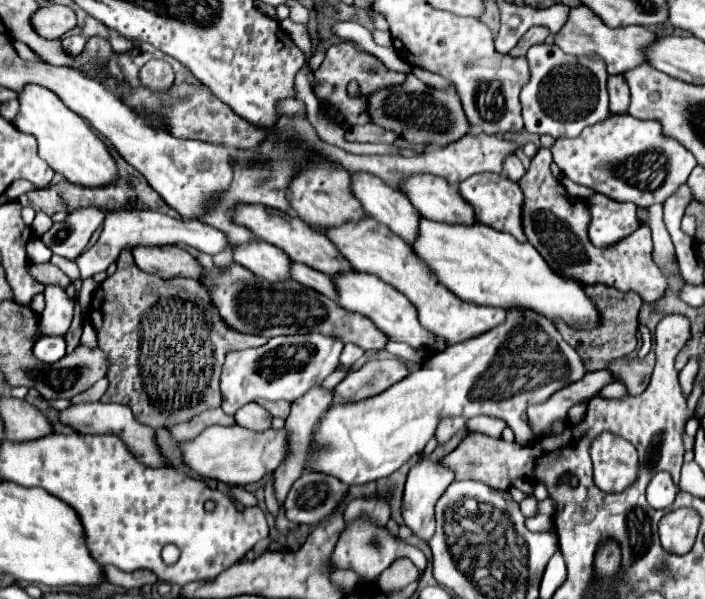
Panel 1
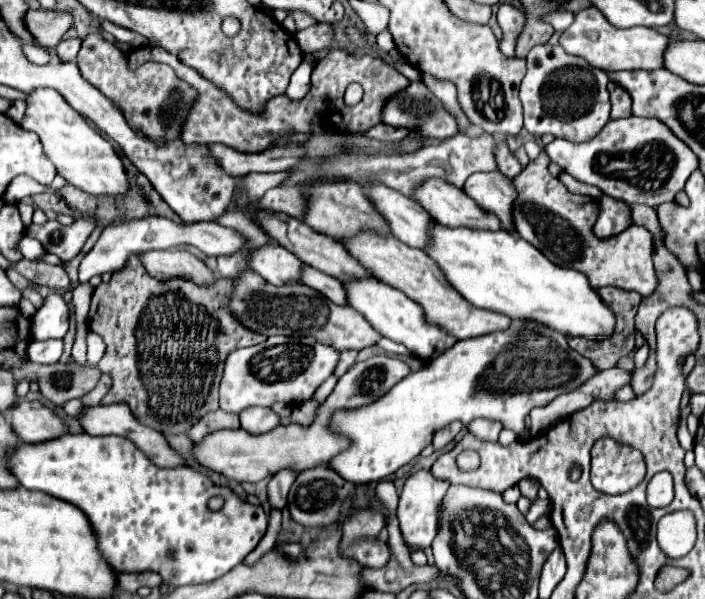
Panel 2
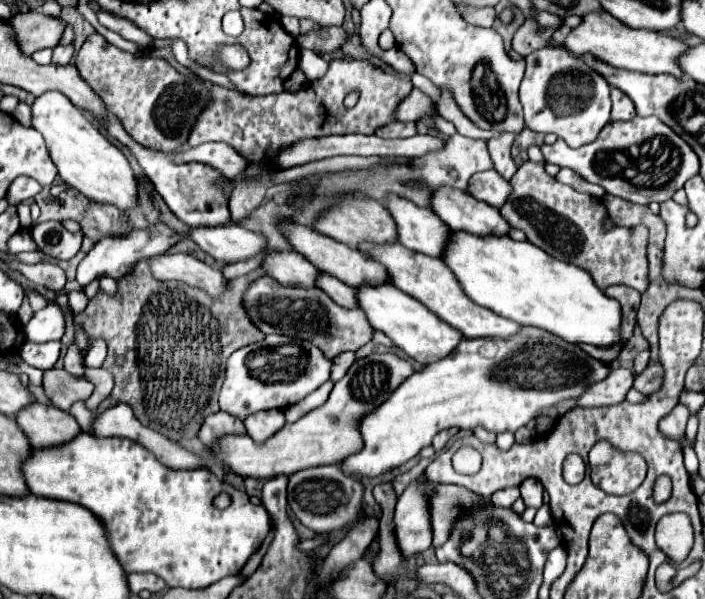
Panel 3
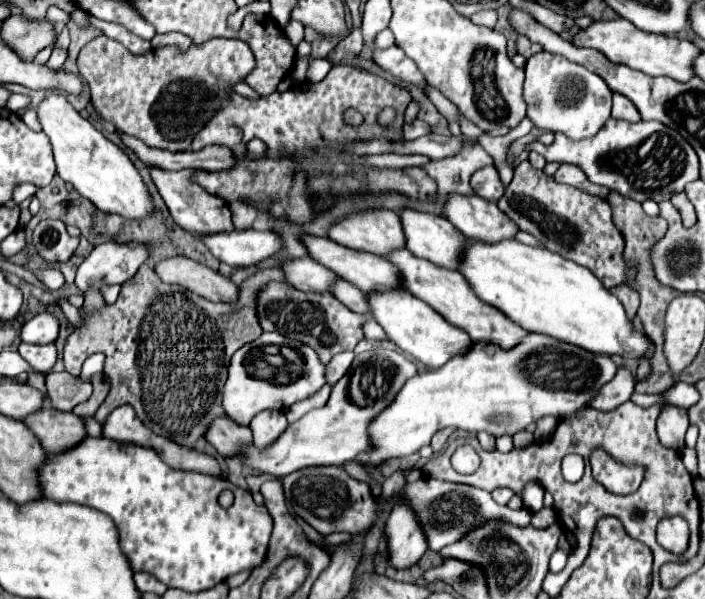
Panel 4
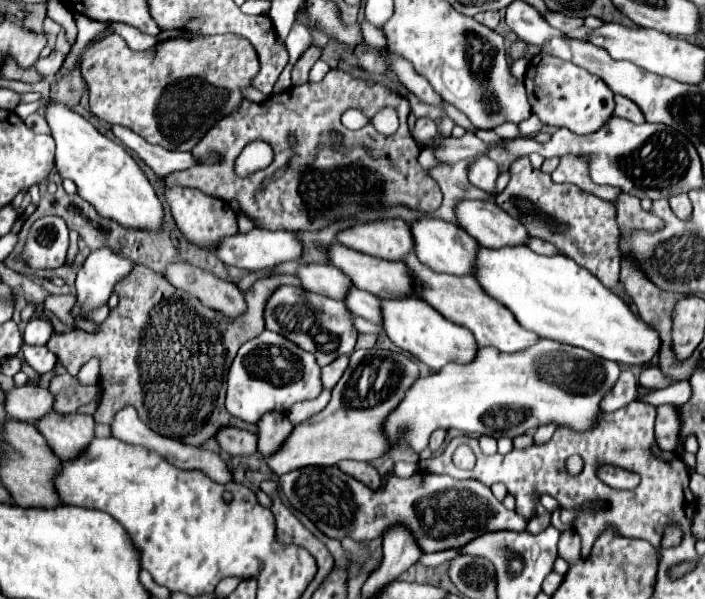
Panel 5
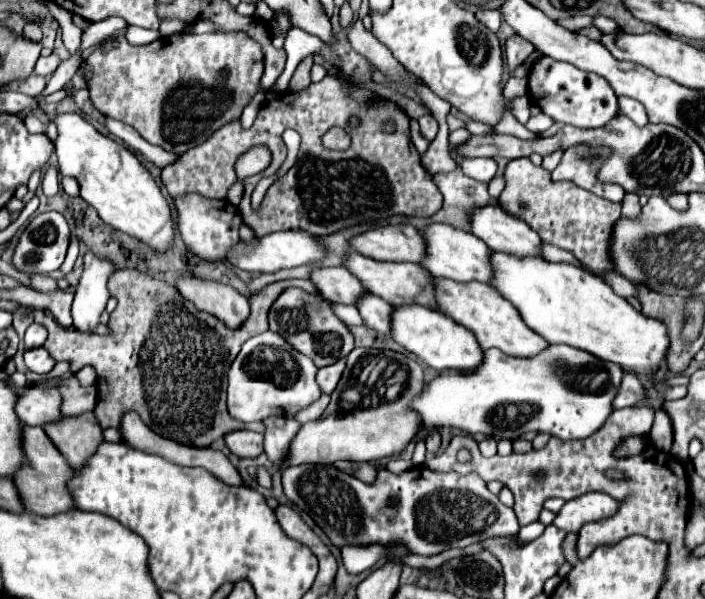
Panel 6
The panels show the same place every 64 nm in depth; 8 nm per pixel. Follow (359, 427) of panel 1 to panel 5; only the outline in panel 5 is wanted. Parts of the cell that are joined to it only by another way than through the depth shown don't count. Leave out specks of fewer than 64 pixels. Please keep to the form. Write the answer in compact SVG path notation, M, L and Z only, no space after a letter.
M540 338L534 346L520 352L500 352L492 346L478 348L476 356L468 364L446 364L440 372L434 372L426 378L418 378L404 394L402 402L386 416L384 432L392 448L408 446L414 452L420 452L428 446L430 434L438 428L456 428L468 434L486 434L486 436L508 436L514 438L518 434L528 432L530 428L538 428L548 422L556 422L558 426L568 426L572 430L590 430L596 424L596 416L600 414L602 396L614 386L620 376L620 366L610 360L602 360L592 356L576 346L558 344L554 340Z

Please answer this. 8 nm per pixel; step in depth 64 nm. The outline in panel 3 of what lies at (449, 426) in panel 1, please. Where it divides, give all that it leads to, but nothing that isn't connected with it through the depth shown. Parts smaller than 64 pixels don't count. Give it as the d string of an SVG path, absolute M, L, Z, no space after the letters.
M454 426L454 428L448 428L448 430L444 430L444 432L438 432L438 434L434 436L434 440L432 440L434 450L436 450L436 452L440 452L440 450L446 446L446 442L448 442L456 432L458 432L458 428L456 428L456 426Z

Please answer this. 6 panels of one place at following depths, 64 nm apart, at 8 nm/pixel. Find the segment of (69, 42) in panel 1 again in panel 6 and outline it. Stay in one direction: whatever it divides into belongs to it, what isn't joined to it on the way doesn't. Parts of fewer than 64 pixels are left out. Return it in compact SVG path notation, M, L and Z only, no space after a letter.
M52 52L48 58L40 58L40 62L36 62L34 72L40 74L40 76L48 76L48 74L52 74L58 68L58 64L60 64L60 58Z

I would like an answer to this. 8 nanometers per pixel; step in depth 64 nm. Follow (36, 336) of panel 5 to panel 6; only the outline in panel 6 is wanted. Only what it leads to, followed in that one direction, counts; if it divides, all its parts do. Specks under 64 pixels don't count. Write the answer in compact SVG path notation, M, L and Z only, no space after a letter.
M32 322L26 330L24 344L26 344L26 348L40 348L46 342L46 336L48 336L48 330L42 324Z

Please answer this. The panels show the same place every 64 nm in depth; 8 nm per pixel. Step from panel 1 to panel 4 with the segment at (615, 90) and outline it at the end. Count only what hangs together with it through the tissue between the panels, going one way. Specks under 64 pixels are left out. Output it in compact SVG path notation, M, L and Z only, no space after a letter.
M614 94L612 98L612 118L616 120L628 120L628 122L636 122L640 120L640 114L636 110L636 106L622 94Z

